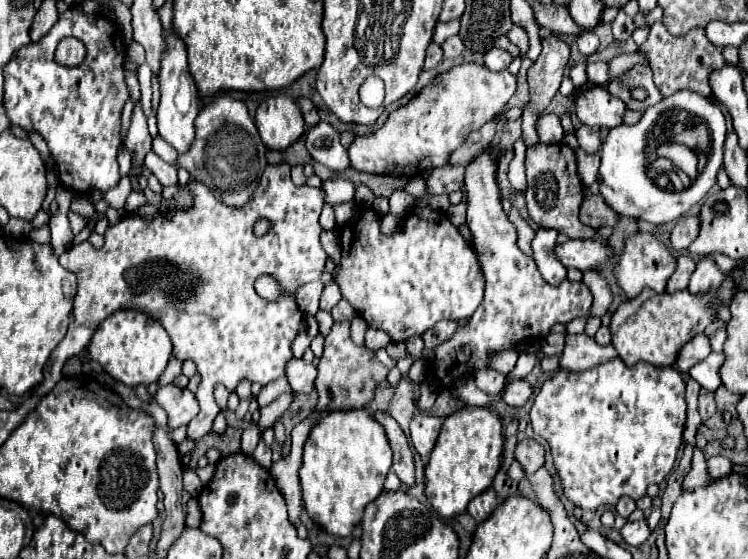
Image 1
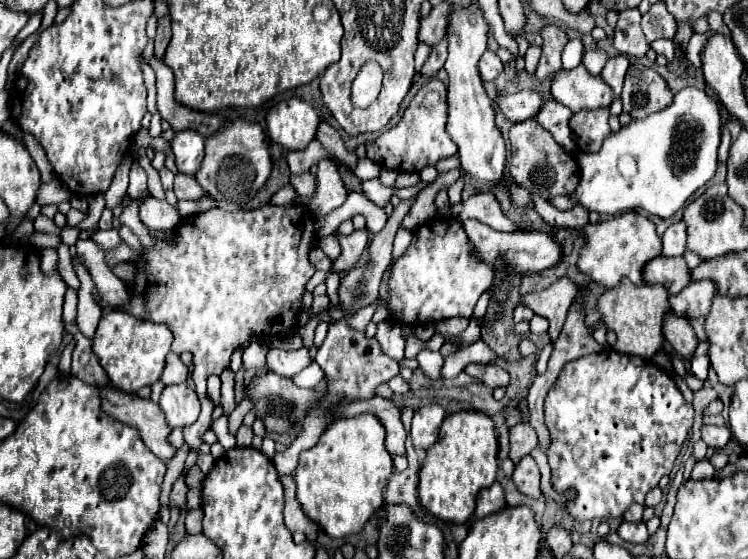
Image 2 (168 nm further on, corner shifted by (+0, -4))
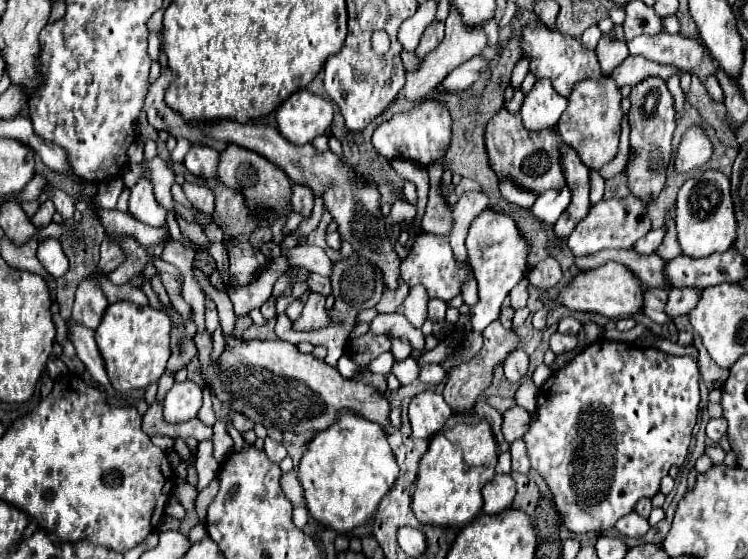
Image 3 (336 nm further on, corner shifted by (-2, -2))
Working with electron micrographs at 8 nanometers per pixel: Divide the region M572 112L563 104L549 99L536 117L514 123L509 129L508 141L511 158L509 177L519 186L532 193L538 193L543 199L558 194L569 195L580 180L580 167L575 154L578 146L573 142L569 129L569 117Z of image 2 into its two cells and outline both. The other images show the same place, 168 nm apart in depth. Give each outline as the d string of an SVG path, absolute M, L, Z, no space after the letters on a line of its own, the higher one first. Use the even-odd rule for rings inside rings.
M551 98L542 106L536 120L545 130L551 133L555 142L567 153L577 154L578 146L571 138L568 125L571 116L572 112L568 108Z
M536 117L514 123L508 132L511 158L509 177L519 186L532 193L538 193L543 199L558 194L569 195L580 180L580 167L575 154L567 153L553 139L551 133L537 123Z

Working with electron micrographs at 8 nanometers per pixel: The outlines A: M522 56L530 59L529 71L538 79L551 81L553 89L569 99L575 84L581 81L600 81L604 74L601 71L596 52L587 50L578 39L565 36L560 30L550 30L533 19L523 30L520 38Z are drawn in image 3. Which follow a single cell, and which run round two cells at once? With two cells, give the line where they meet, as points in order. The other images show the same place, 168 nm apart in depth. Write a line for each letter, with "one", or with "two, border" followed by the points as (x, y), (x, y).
A: one

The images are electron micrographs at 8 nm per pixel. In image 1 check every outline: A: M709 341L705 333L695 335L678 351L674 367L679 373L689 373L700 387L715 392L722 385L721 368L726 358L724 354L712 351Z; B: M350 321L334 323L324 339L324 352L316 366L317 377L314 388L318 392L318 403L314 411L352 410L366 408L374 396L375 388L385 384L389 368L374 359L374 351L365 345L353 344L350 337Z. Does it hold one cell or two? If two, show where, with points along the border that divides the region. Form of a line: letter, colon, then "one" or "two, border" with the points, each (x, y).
A: two, border (712, 351), (704, 359), (697, 362), (689, 372)
B: one

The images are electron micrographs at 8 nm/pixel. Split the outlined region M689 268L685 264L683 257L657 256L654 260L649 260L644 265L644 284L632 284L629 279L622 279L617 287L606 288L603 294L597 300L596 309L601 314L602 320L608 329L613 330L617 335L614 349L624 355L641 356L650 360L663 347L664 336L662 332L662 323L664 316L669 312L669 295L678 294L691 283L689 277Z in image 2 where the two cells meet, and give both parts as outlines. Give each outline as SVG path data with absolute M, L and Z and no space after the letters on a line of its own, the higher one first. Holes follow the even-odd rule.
M657 256L644 265L644 282L659 283L669 295L678 294L691 283L683 257Z
M622 279L617 287L606 288L599 296L597 312L608 329L617 335L614 349L624 355L641 356L650 360L663 347L664 336L662 323L669 312L669 294L659 283L632 284L629 279Z

